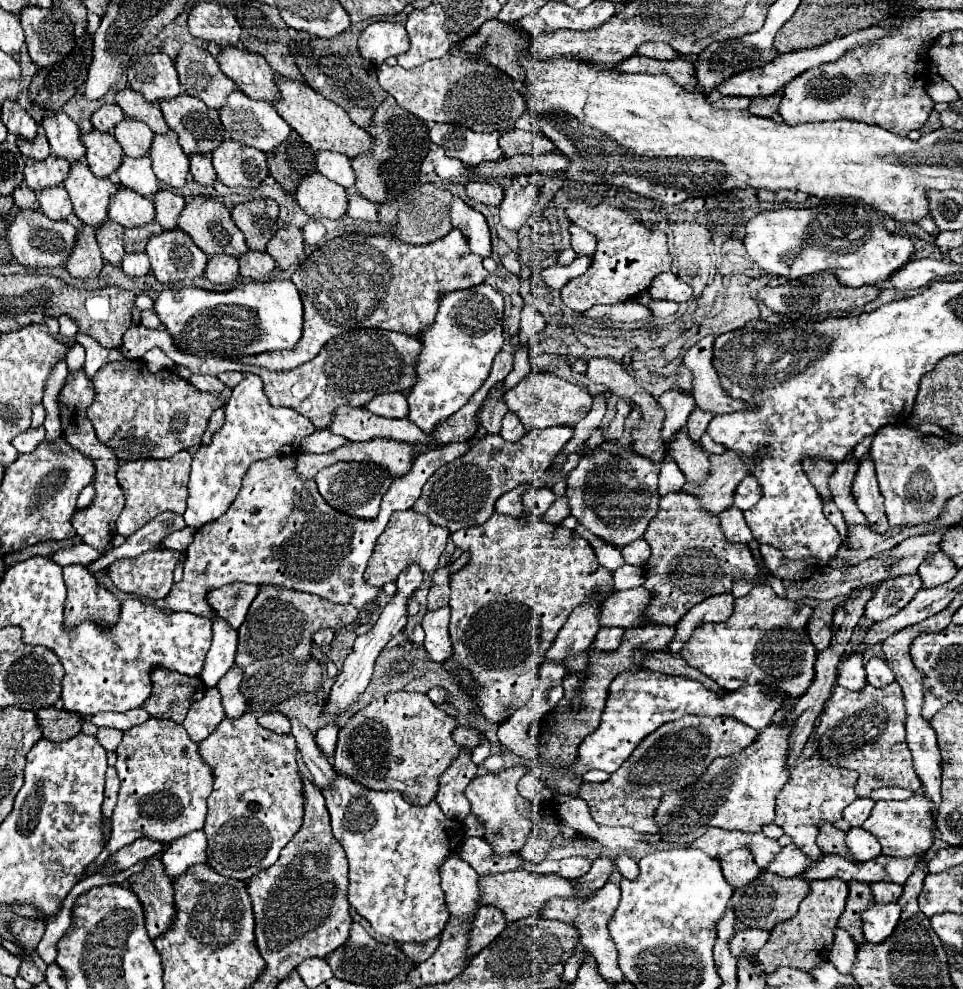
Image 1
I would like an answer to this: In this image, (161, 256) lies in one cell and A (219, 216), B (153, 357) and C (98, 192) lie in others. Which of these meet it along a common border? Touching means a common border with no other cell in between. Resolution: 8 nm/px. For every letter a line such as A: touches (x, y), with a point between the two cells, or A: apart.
A: touches (194, 242)
B: apart
C: apart

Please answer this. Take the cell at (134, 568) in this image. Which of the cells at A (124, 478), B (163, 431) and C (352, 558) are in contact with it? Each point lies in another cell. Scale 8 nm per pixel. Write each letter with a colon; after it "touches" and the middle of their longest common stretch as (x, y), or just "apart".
A: apart
B: apart
C: touches (167, 593)

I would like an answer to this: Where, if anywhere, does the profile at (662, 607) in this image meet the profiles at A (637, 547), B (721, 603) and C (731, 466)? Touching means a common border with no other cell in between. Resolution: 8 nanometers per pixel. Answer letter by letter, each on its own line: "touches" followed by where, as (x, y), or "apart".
A: touches (650, 550)
B: touches (701, 601)
C: touches (700, 501)

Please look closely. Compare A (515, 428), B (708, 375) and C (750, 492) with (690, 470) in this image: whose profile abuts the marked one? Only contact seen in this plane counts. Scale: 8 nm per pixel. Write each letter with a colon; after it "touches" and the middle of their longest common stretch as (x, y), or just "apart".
A: apart
B: apart
C: apart

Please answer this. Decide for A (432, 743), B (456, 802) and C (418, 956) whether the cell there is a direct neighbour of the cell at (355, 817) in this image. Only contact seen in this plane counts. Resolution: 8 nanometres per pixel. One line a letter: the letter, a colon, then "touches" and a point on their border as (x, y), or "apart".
A: touches (385, 790)
B: touches (444, 812)
C: touches (418, 943)

